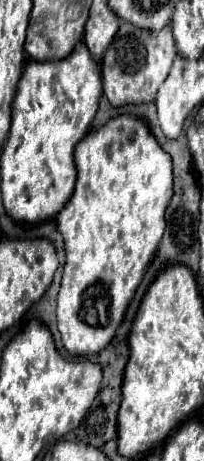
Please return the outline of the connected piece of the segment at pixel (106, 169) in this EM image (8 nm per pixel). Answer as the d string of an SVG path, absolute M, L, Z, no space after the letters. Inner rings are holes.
M120 115L110 119L104 127L100 127L96 133L90 131L78 145L76 145L76 169L78 169L78 179L76 179L76 189L74 195L70 197L70 201L64 205L64 209L58 213L56 217L56 227L60 231L60 235L64 237L64 275L62 275L62 283L60 283L60 291L58 291L58 329L62 335L62 345L70 355L94 355L100 353L102 349L108 347L108 343L114 339L120 323L124 321L126 309L146 273L146 267L150 265L150 261L154 259L160 239L164 235L164 211L172 199L172 161L170 155L162 151L162 147L158 145L158 141L154 139L154 135L150 133L150 127L146 125L146 121L132 117L132 115Z

